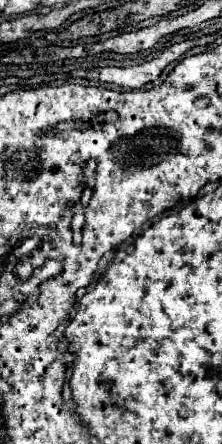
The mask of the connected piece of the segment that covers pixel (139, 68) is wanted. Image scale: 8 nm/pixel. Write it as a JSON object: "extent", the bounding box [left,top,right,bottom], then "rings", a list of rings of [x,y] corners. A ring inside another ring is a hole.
{"extent":[96,45,177,89],"rings":[[[172,45],[158,59],[152,59],[148,63],[134,65],[134,67],[104,67],[104,69],[98,69],[96,77],[102,83],[112,83],[112,85],[118,85],[124,89],[140,89],[142,85],[158,79],[162,69],[166,69],[170,63],[177,61],[174,59],[176,57],[174,53],[176,53],[176,49]]]}

